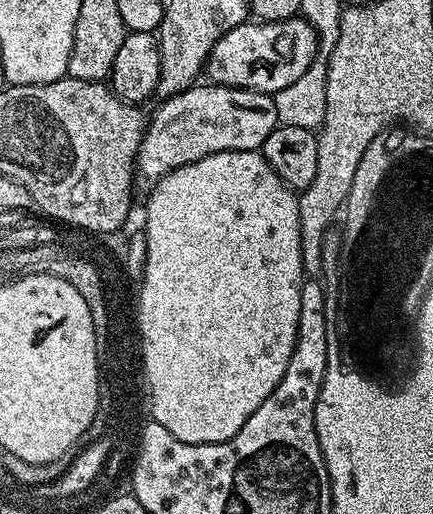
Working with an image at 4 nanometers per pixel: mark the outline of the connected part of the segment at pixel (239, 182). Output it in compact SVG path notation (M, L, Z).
M252 149L209 153L196 163L188 163L173 169L159 181L153 182L154 194L146 201L146 243L144 249L150 255L146 286L142 294L142 332L145 334L147 369L154 388L154 409L160 424L168 427L176 439L184 443L211 445L227 441L244 427L244 423L276 391L276 383L284 379L288 359L298 334L300 321L300 291L304 280L302 267L302 236L300 235L300 211L295 190L282 181L267 163L261 152Z

